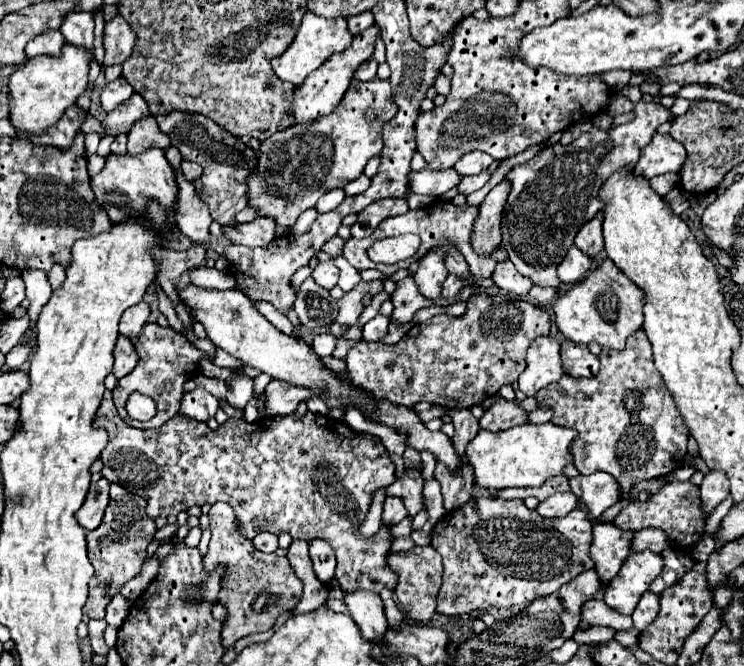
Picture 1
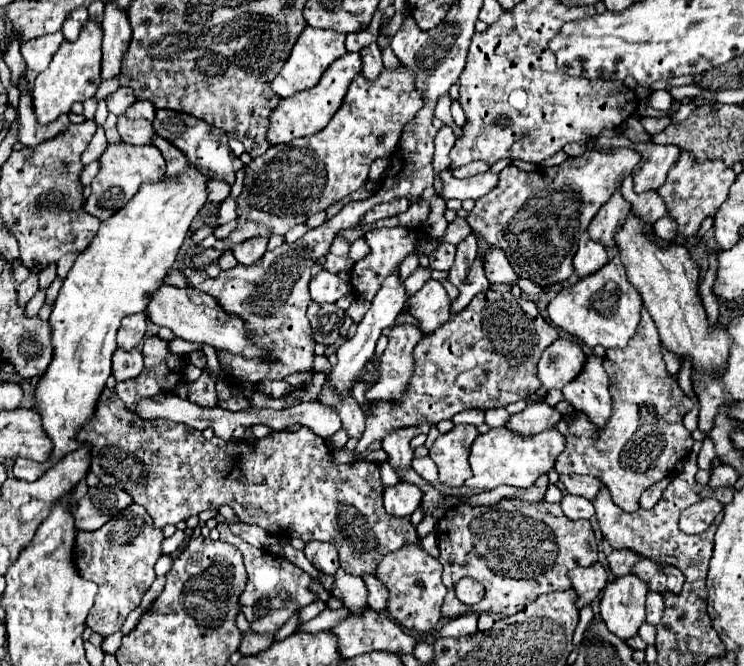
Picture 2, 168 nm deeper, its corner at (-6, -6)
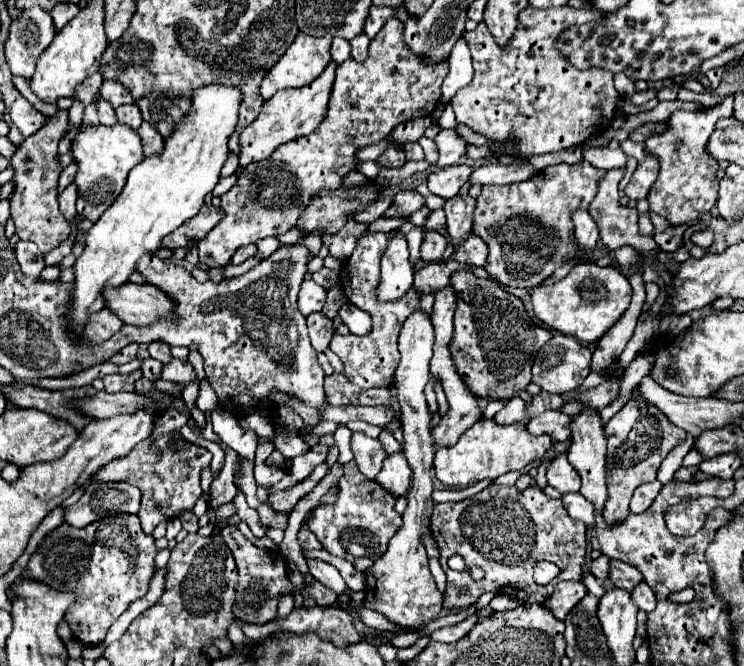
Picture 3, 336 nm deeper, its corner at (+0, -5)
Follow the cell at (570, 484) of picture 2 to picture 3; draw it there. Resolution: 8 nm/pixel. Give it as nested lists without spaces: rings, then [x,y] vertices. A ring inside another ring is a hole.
[[[559,453],[551,465],[547,467],[547,481],[561,493],[569,491],[579,491],[581,487],[581,477],[579,473],[569,465],[567,453]]]

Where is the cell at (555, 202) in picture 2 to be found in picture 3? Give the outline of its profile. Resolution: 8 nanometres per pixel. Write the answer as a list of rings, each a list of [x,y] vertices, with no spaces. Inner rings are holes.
[[[587,161],[559,163],[537,171],[535,177],[511,185],[485,185],[477,197],[473,233],[489,245],[485,269],[503,285],[535,287],[557,267],[577,257],[571,215],[595,199],[599,179],[607,173]]]

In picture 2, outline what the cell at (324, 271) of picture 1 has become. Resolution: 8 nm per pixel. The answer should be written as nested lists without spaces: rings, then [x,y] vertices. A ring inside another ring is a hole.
[[[321,270],[317,276],[311,278],[309,292],[311,292],[313,302],[325,304],[325,302],[337,302],[341,296],[351,292],[351,286],[345,280],[341,280],[339,276]]]

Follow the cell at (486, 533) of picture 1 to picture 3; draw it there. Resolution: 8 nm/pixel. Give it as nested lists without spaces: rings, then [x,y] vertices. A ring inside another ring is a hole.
[[[489,485],[487,489],[479,491],[473,497],[467,497],[457,503],[441,503],[435,505],[433,515],[431,515],[431,535],[435,537],[441,553],[441,567],[447,573],[447,587],[443,593],[443,609],[447,611],[457,611],[463,609],[471,603],[475,603],[483,593],[497,593],[497,595],[507,595],[511,599],[521,601],[523,605],[529,605],[533,601],[547,601],[551,597],[555,585],[559,581],[579,581],[583,575],[583,569],[587,565],[587,541],[585,541],[585,525],[583,521],[575,521],[567,515],[567,511],[561,505],[561,499],[551,499],[547,497],[539,487],[529,487],[521,493],[517,493],[515,487],[499,487],[499,485]],[[451,555],[461,555],[467,563],[467,569],[463,573],[451,571],[447,567],[447,559]],[[537,561],[551,561],[555,563],[561,573],[555,577],[549,585],[537,585],[533,581],[533,567]],[[471,567],[481,567],[485,571],[485,577],[481,581],[475,581],[471,577]]]

